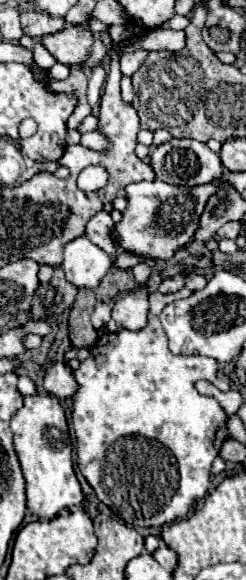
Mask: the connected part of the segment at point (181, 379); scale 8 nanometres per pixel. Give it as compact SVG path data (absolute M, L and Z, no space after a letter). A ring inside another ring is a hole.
M184 287L176 293L168 293L168 295L162 295L162 293L152 293L150 295L150 313L148 313L148 325L142 329L142 331L128 331L128 329L122 329L118 333L106 333L102 335L96 345L90 349L90 357L86 361L80 363L80 369L74 371L74 377L80 385L78 393L74 395L74 409L72 409L72 423L74 423L74 431L76 431L76 441L78 441L78 469L82 471L82 475L86 477L86 481L90 483L90 487L94 489L96 497L108 505L128 527L154 527L154 525L168 525L168 523L174 523L176 519L182 519L186 517L194 505L204 499L204 495L208 493L208 487L210 487L210 469L212 469L212 461L218 457L220 453L220 447L224 443L224 439L228 439L228 429L226 429L226 423L228 423L228 415L226 411L220 407L220 403L214 399L214 397L204 397L200 395L196 389L194 389L194 383L198 379L206 379L210 383L214 383L220 391L228 391L230 385L228 381L220 375L220 365L218 361L210 359L210 357L184 357L184 355L174 355L170 353L168 349L168 337L166 337L166 331L162 329L162 323L160 323L160 311L168 305L168 303L174 303L178 299L186 299L190 297L192 293Z

